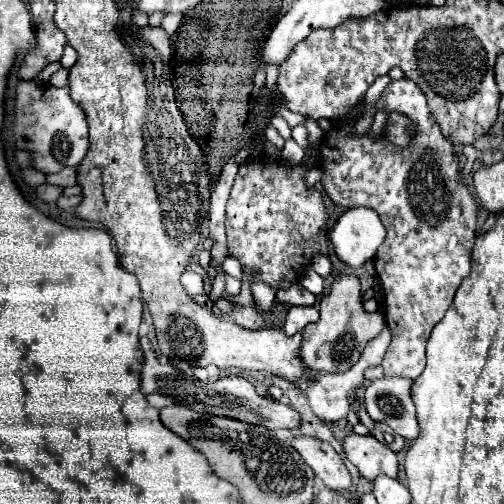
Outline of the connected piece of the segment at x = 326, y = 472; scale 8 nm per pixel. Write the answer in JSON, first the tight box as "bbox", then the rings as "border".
{"bbox":[292,436,352,490],"border":[[[298,436],[292,440],[292,446],[302,454],[302,460],[314,470],[314,474],[330,488],[330,490],[350,490],[352,488],[352,476],[348,468],[344,466],[342,458],[336,454],[336,450],[322,440]]]}

